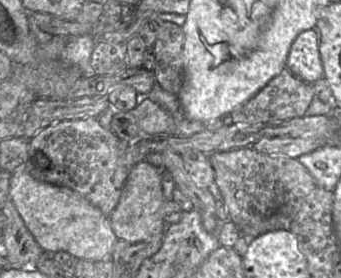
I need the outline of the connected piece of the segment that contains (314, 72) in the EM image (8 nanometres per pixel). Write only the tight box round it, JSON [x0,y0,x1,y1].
[286,29,324,84]

